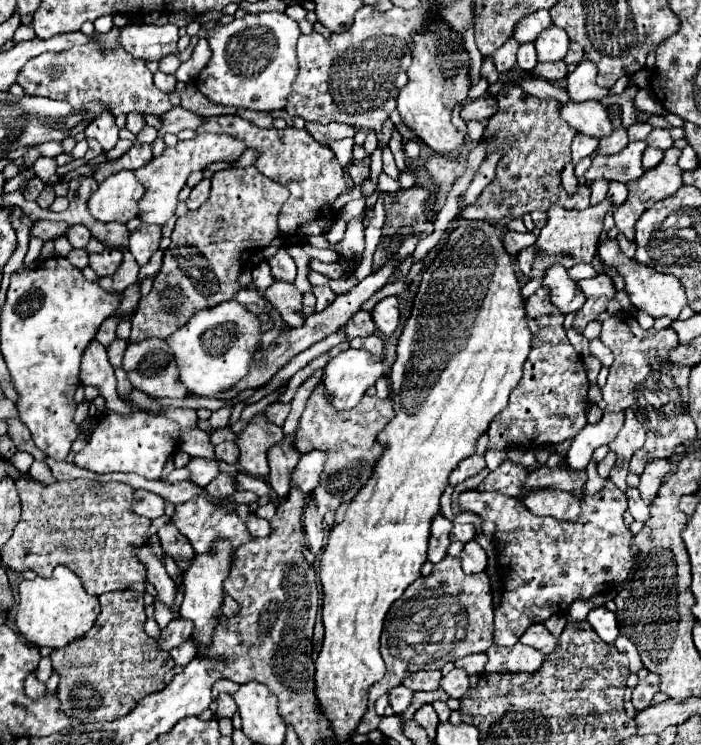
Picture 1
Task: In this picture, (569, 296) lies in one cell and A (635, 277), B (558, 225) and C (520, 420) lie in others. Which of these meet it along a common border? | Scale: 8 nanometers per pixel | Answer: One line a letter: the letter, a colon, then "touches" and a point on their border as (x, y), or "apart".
A: apart
B: touches (555, 264)
C: touches (551, 303)

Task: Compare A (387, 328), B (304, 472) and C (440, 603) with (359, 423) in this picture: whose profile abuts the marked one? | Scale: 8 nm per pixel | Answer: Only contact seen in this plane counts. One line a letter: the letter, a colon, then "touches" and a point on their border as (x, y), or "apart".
A: apart
B: touches (322, 466)
C: apart

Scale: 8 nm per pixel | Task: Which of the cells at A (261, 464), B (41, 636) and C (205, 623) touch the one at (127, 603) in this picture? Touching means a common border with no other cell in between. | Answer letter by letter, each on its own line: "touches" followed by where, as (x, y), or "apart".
A: apart
B: touches (89, 629)
C: apart

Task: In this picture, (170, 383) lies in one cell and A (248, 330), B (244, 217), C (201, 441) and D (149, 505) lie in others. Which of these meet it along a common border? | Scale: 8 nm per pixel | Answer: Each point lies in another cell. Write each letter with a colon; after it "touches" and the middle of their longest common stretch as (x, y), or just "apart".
A: touches (177, 367)
B: touches (147, 339)
C: apart
D: apart

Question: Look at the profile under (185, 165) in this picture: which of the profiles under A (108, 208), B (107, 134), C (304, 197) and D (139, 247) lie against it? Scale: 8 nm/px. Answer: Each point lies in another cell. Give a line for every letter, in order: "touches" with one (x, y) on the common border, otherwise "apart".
A: touches (142, 194)
B: apart
C: touches (227, 133)
D: touches (151, 224)

